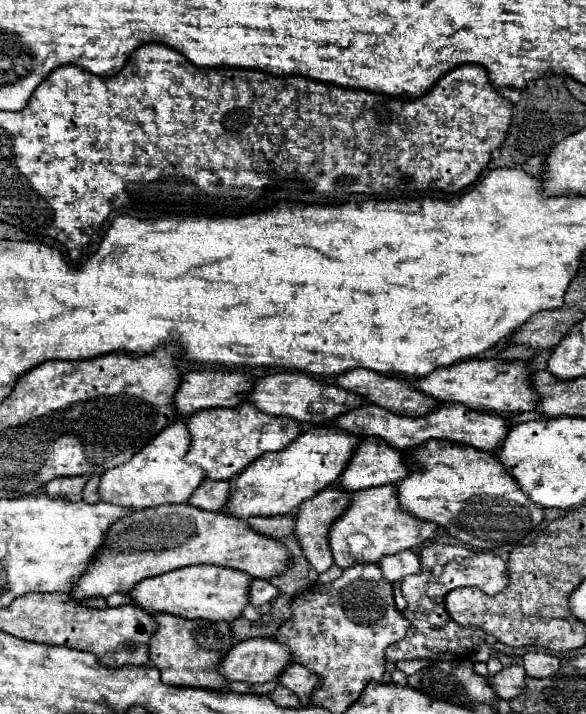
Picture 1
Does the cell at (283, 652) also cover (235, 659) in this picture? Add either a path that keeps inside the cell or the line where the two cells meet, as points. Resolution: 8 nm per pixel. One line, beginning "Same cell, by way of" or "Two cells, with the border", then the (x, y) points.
Same cell, by way of (246, 648), (235, 657)

